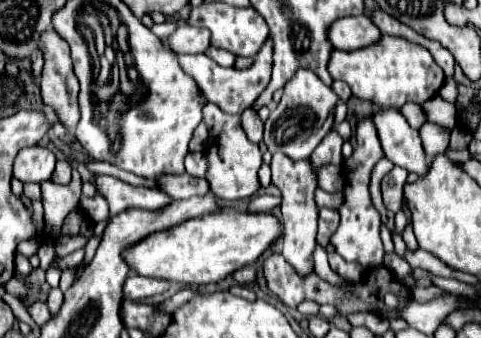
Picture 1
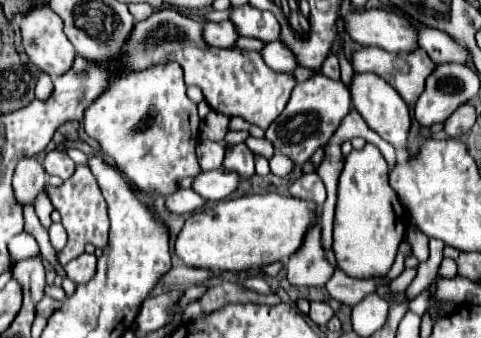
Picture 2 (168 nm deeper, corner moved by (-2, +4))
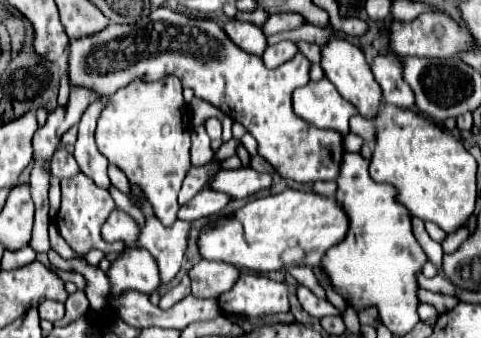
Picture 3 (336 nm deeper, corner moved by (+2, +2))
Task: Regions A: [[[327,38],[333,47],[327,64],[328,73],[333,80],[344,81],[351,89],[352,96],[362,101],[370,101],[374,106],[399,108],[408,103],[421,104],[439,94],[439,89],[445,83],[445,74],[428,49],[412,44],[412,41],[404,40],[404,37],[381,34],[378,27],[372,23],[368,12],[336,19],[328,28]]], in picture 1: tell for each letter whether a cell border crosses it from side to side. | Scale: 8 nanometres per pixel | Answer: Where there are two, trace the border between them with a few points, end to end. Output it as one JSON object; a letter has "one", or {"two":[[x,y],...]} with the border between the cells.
{"A":{"two":[[381,34],[374,42],[353,50],[333,50]]}}

